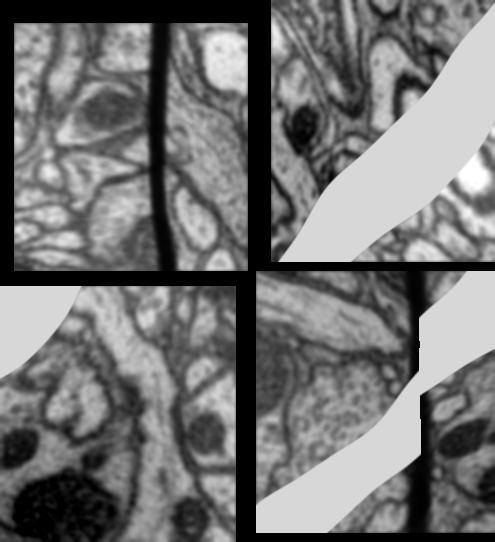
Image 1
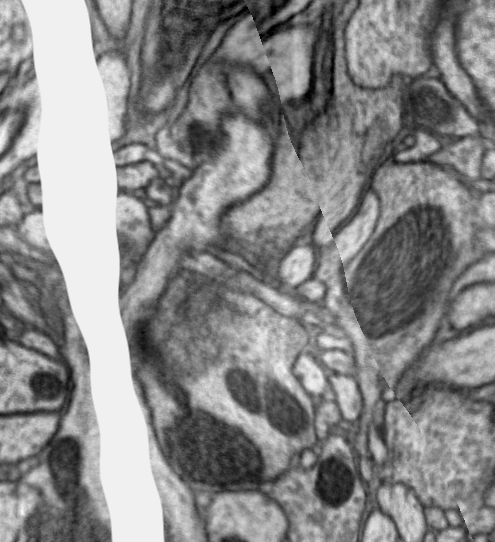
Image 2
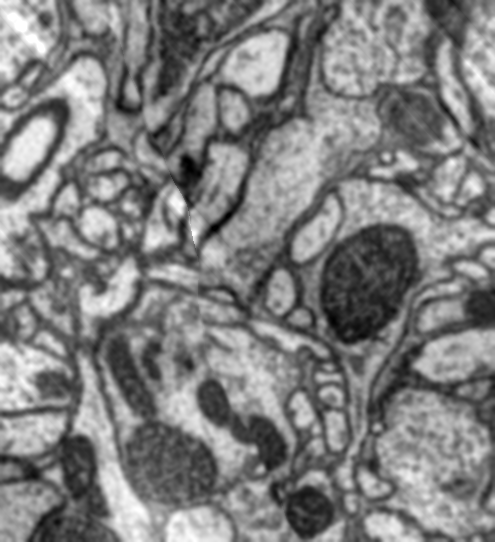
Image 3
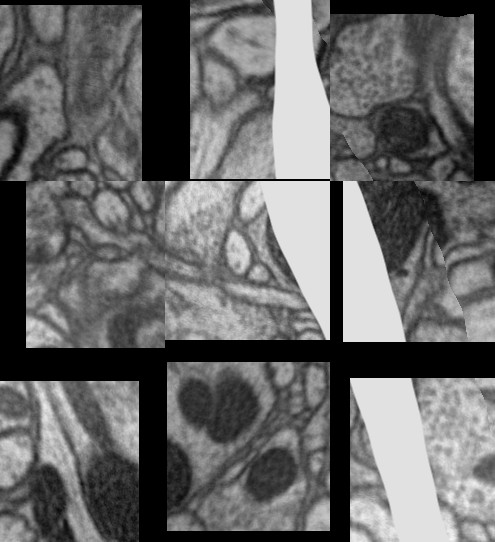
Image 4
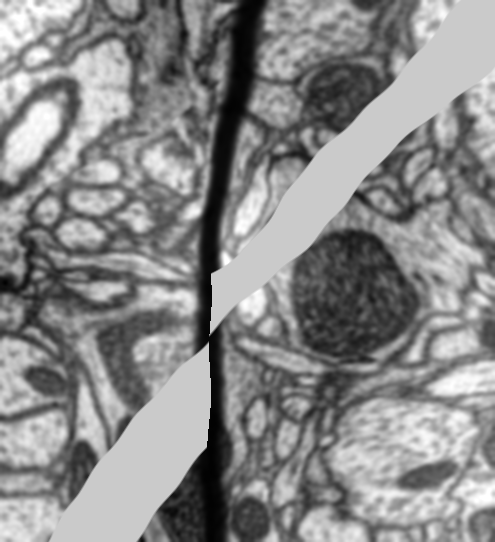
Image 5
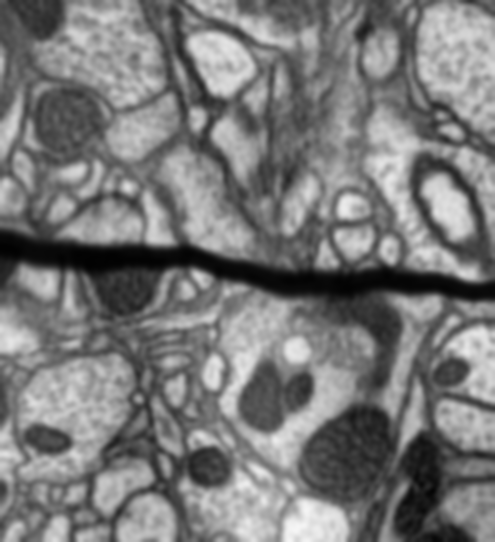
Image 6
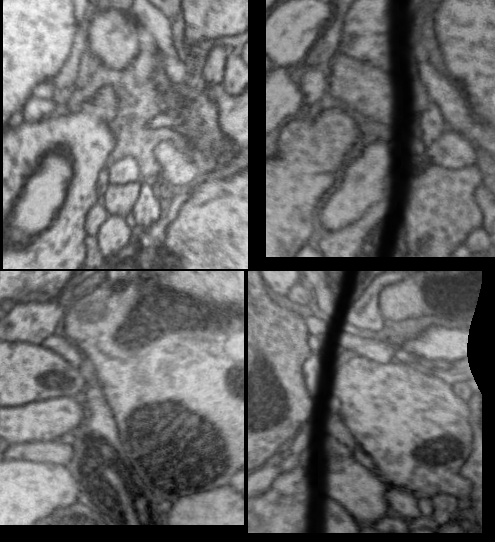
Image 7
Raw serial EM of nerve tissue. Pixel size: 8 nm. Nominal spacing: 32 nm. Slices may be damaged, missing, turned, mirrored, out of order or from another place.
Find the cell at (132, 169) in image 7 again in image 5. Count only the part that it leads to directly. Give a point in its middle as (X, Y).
(102, 172)

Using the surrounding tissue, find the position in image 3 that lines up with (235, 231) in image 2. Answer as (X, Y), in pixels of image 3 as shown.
(215, 263)

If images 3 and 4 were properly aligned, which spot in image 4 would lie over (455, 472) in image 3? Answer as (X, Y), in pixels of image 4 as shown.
(487, 455)

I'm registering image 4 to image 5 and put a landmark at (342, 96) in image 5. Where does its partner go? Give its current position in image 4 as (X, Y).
(402, 132)

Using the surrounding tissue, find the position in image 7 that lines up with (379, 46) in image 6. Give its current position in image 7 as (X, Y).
(115, 28)

